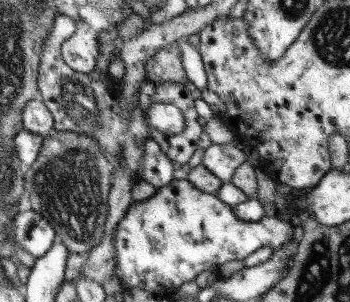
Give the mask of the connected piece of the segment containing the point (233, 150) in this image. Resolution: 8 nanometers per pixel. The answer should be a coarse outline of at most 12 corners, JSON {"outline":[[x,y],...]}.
{"outline":[[234,143],[210,144],[203,150],[203,165],[221,181],[247,153]]}

